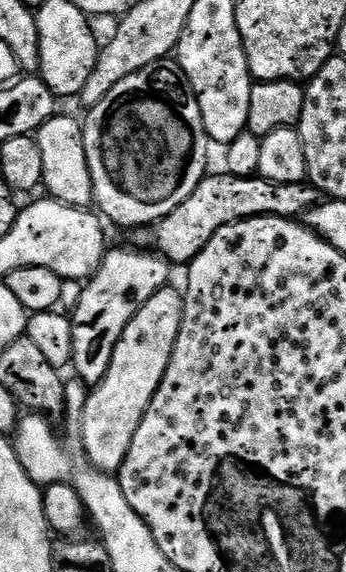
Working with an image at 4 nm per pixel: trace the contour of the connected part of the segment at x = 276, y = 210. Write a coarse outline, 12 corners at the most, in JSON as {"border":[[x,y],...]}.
{"border":[[207,174],[133,246],[188,265],[224,225],[297,220],[320,202],[304,183]]}

